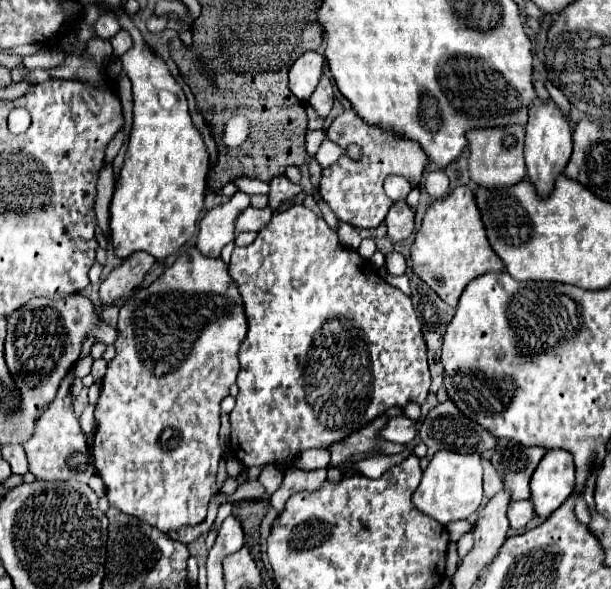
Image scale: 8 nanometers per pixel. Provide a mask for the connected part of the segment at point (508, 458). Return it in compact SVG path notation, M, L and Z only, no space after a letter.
M507 439L491 449L491 463L499 471L503 487L511 493L511 501L529 499L529 479L543 455L543 447L523 447Z

